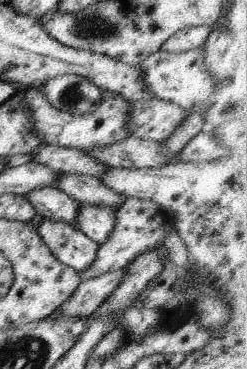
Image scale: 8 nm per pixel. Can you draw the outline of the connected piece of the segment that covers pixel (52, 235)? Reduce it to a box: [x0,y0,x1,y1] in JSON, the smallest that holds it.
[34,218,99,272]

